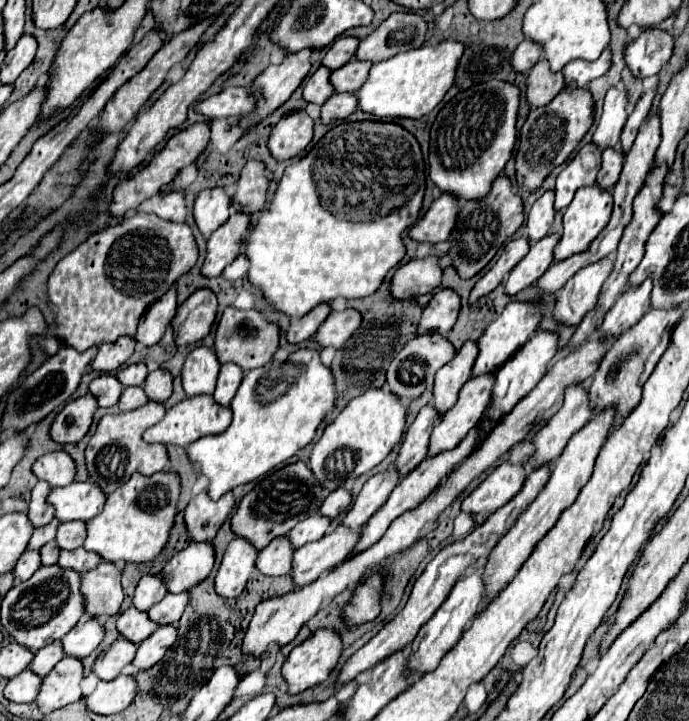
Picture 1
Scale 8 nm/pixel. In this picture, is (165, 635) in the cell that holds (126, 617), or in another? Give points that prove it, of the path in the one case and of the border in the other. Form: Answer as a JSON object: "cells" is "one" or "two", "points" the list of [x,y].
{"cells":"two","points":[[138,644],[141,643],[141,641],[144,641],[147,637],[149,637],[149,635],[152,635],[158,629],[158,626]]}

